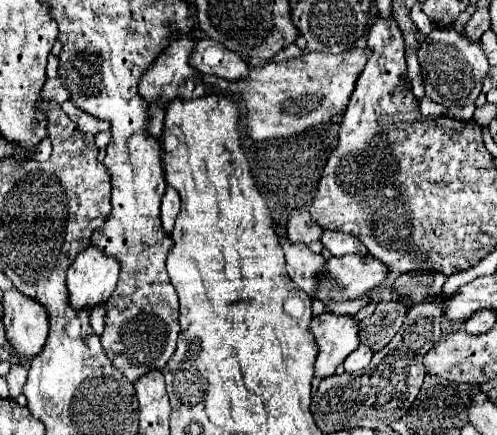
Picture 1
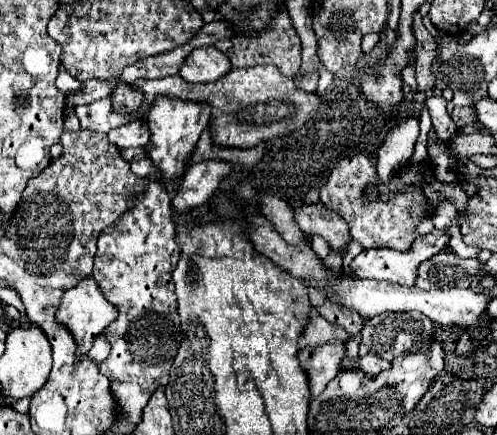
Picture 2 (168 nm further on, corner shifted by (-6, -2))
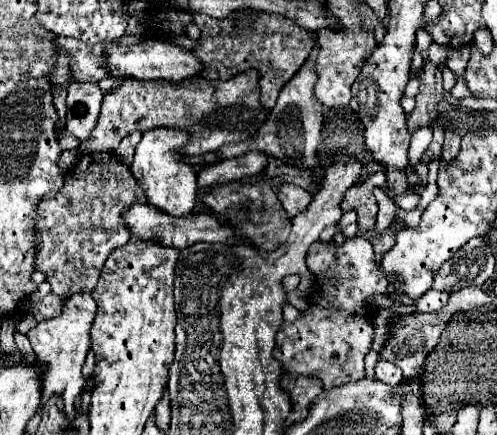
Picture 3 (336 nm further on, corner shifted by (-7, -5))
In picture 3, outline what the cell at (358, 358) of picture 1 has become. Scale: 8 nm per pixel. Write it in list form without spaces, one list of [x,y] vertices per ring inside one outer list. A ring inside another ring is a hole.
[[[378,360],[376,364],[376,378],[388,386],[396,386],[400,384],[404,378],[402,378],[402,372],[398,366],[394,366],[392,362],[386,362],[386,360]]]

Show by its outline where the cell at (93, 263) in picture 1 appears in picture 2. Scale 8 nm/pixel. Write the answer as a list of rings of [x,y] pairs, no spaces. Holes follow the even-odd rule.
[[[93,275],[65,291],[57,311],[57,321],[63,323],[79,343],[79,355],[91,349],[93,337],[99,335],[113,319],[115,307],[103,299],[99,283],[95,283]]]

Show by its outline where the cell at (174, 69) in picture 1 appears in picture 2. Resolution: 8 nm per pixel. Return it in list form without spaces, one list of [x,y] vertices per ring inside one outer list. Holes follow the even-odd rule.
[[[159,95],[159,99],[151,103],[151,111],[147,113],[147,123],[153,135],[145,151],[151,155],[153,163],[165,173],[167,179],[183,173],[201,131],[209,125],[209,117],[211,117],[211,107],[207,107],[207,103],[167,99],[167,95]]]

